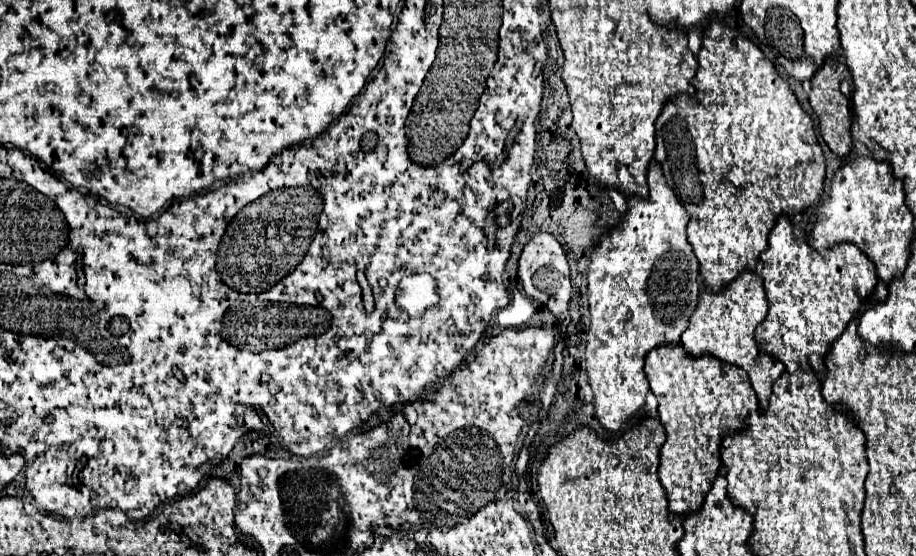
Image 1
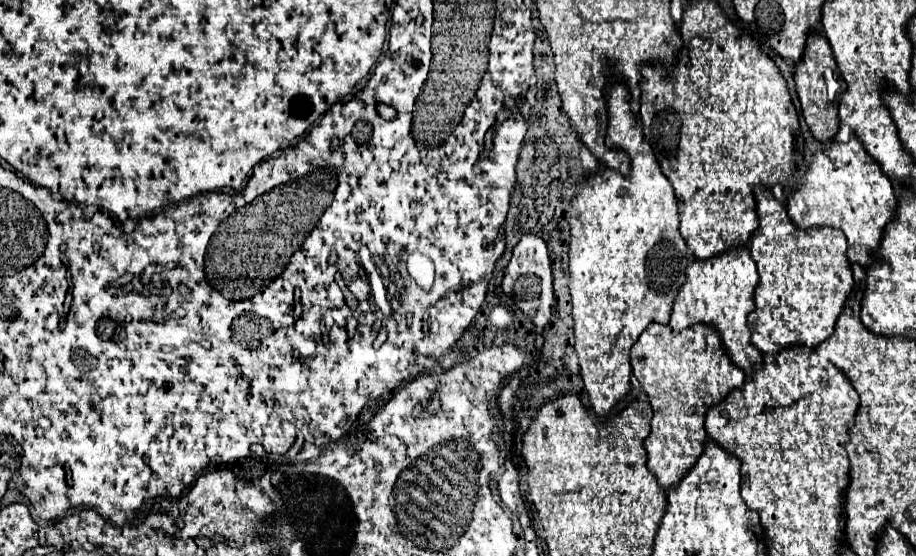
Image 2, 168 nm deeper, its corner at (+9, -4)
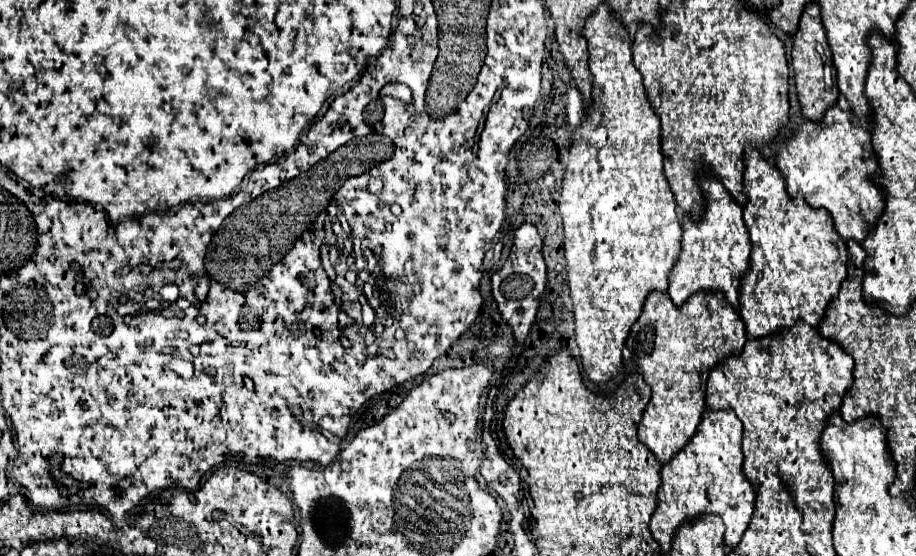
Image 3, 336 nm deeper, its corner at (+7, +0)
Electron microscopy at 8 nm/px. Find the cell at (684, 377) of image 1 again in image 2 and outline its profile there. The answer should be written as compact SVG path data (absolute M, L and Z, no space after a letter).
M649 324L631 348L631 366L653 410L651 434L645 440L647 468L667 492L683 480L705 450L707 432L703 424L707 410L721 402L723 396L729 396L729 392L741 388L745 374L727 360L717 332L705 324L695 324L677 334L669 326Z

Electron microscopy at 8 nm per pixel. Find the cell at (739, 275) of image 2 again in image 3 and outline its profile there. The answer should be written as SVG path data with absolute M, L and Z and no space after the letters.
M703 180L703 196L707 196L707 208L699 220L687 220L681 216L683 238L681 238L681 254L675 262L675 268L669 276L669 296L679 306L695 292L719 290L725 294L729 304L737 310L739 308L739 280L747 274L751 242L749 232L743 222L741 204L731 200L731 194L719 184L719 180Z

